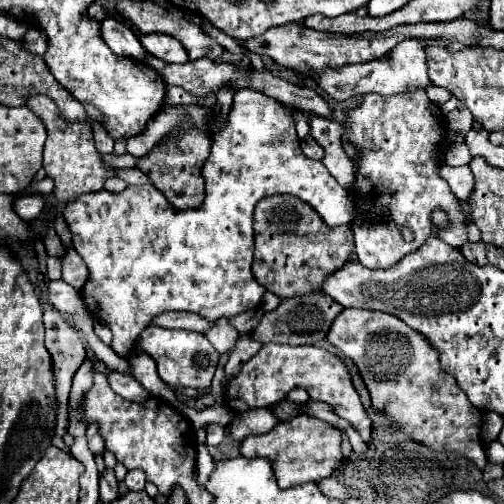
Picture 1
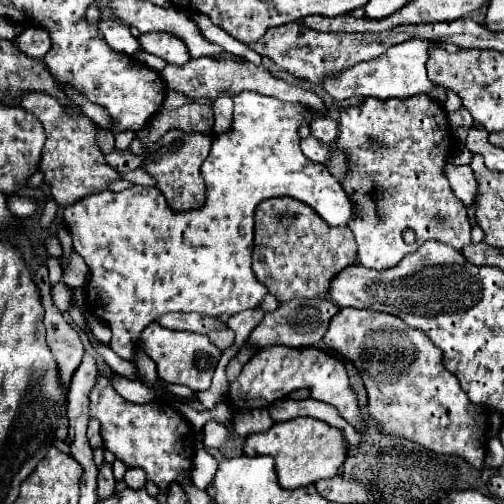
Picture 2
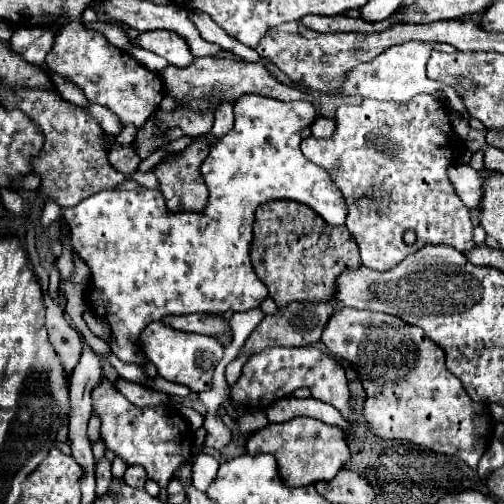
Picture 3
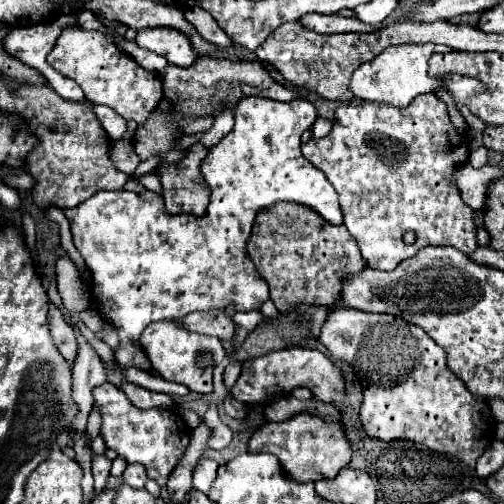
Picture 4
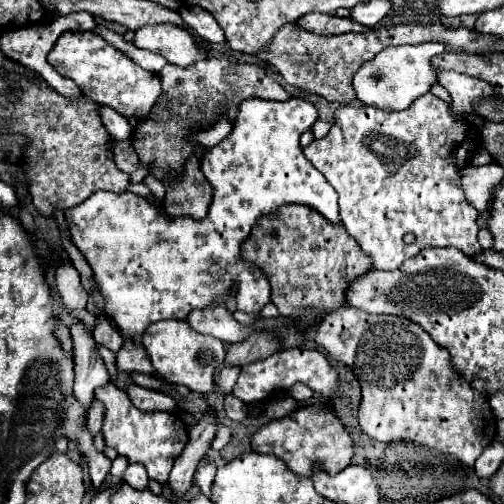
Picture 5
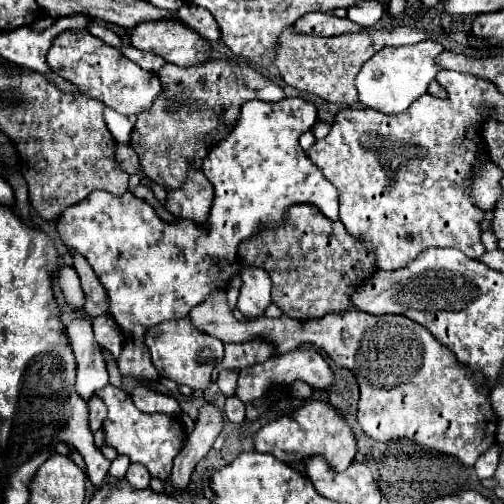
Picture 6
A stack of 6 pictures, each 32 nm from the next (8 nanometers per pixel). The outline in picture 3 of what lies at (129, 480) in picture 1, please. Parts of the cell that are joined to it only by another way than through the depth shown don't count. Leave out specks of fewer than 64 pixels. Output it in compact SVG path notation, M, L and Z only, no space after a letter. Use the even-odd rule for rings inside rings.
M128 466L126 474L124 474L124 482L128 486L132 486L132 488L144 488L144 484L146 484L146 472L144 472L144 468L140 468L140 466Z

